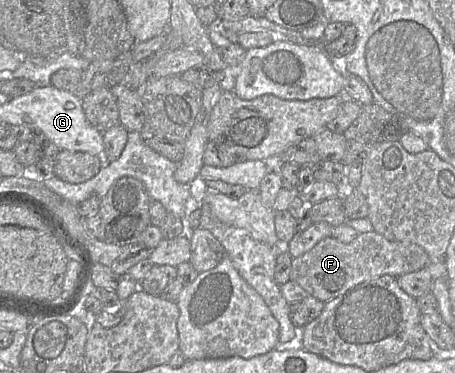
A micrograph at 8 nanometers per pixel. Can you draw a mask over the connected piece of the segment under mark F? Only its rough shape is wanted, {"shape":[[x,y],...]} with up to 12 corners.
{"shape":[[373,230],[324,238],[290,280],[325,303],[430,262],[421,246]]}

